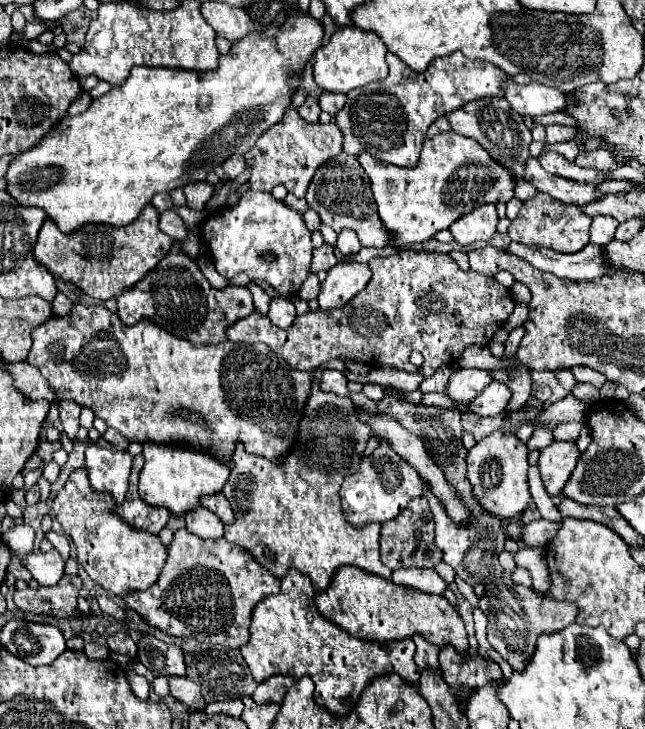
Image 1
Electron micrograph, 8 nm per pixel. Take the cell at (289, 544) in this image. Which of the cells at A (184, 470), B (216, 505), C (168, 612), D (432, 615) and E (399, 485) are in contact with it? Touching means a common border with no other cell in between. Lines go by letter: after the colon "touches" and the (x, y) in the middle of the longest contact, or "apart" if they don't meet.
A: touches (228, 475)
B: touches (231, 508)
C: touches (252, 557)
D: touches (356, 567)
E: touches (341, 505)

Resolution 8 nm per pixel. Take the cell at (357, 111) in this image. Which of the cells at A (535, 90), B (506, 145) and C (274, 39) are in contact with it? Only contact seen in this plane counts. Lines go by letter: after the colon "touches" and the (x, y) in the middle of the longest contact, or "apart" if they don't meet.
A: touches (502, 88)
B: touches (471, 101)
C: apart

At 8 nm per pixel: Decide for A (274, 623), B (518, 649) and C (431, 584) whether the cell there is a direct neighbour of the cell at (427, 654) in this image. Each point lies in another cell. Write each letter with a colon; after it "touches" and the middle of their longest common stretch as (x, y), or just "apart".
A: touches (414, 654)
B: apart
C: apart

